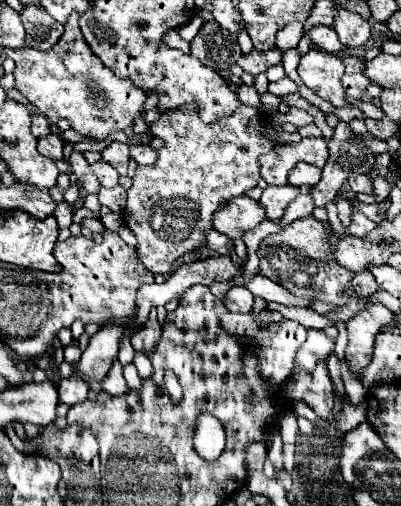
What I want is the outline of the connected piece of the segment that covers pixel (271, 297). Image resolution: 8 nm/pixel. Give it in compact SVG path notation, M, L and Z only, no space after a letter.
M256 275L256 277L254 277L252 281L248 281L244 287L250 289L256 297L264 299L266 303L270 303L270 301L272 301L272 303L284 303L284 305L288 305L288 307L308 307L310 303L314 303L312 299L304 299L304 297L292 295L288 289L280 287L278 283L270 281L270 279L264 277L264 275Z

